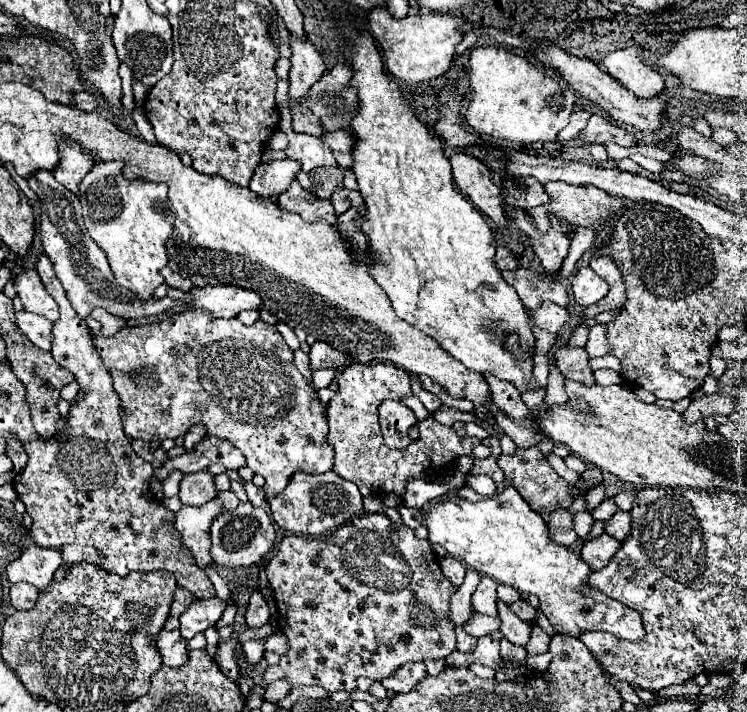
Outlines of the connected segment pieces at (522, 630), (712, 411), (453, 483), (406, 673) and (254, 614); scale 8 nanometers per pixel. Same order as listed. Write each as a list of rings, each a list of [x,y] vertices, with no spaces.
[[[497,602],[497,608],[499,608],[499,618],[501,618],[501,632],[503,636],[511,642],[511,644],[517,644],[517,646],[525,646],[531,638],[531,624],[519,620],[509,608],[505,602]]]
[[[711,394],[711,396],[703,396],[693,400],[687,410],[683,412],[683,418],[687,424],[695,424],[697,420],[703,420],[703,416],[715,416],[715,414],[729,414],[731,408],[731,398],[719,396],[719,394]]]
[[[457,472],[455,476],[449,476],[449,480],[439,482],[427,482],[427,480],[409,480],[407,494],[403,498],[403,504],[409,508],[423,508],[429,500],[439,498],[451,490],[457,490],[465,484],[465,474]]]
[[[411,662],[411,664],[403,664],[391,676],[383,678],[381,684],[391,692],[409,692],[425,676],[427,676],[425,662]]]
[[[259,592],[251,594],[249,606],[247,606],[247,612],[245,612],[245,620],[247,620],[249,626],[255,626],[255,628],[267,624],[267,620],[269,620],[269,608],[267,608],[265,598]]]

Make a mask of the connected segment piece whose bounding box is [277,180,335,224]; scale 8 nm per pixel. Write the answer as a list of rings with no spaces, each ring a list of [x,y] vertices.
[[[293,180],[291,186],[285,192],[279,194],[277,202],[285,210],[301,214],[303,220],[309,220],[309,222],[325,220],[329,224],[335,224],[335,214],[333,214],[331,200],[317,198],[313,192],[305,190],[297,180]]]

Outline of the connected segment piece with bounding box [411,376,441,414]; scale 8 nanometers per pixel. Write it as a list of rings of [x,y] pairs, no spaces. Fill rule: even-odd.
[[[411,376],[411,392],[413,392],[413,396],[417,396],[417,398],[425,404],[425,408],[427,408],[429,414],[435,414],[435,412],[439,410],[441,400],[439,400],[435,394],[427,392],[427,390],[421,386],[421,380],[419,380],[417,376]]]

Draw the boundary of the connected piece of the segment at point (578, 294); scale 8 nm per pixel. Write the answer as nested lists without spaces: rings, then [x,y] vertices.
[[[583,266],[575,272],[573,282],[571,282],[571,290],[573,290],[573,298],[577,304],[591,306],[609,292],[609,286],[589,266]]]

